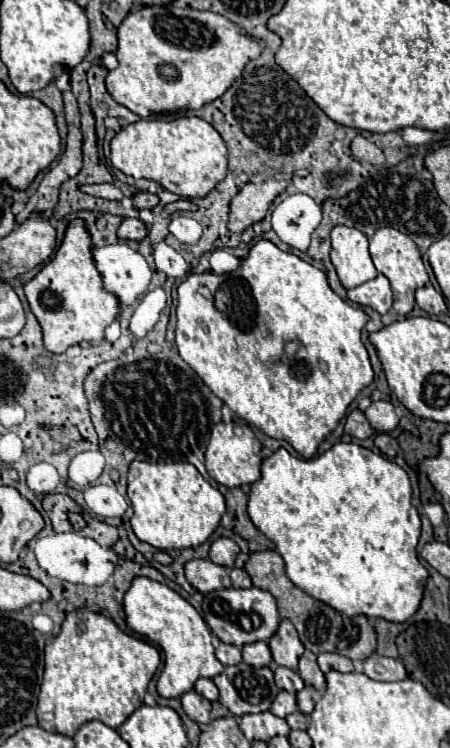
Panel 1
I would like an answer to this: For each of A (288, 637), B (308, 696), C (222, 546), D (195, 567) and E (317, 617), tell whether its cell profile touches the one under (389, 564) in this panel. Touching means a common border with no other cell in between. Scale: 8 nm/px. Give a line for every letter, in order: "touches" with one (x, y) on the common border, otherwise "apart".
A: apart
B: apart
C: apart
D: apart
E: touches (312, 595)

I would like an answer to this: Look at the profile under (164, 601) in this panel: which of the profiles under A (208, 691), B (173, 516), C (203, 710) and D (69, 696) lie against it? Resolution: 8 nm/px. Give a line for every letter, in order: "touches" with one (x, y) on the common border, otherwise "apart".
A: touches (199, 678)
B: apart
C: touches (185, 692)
D: touches (149, 641)

